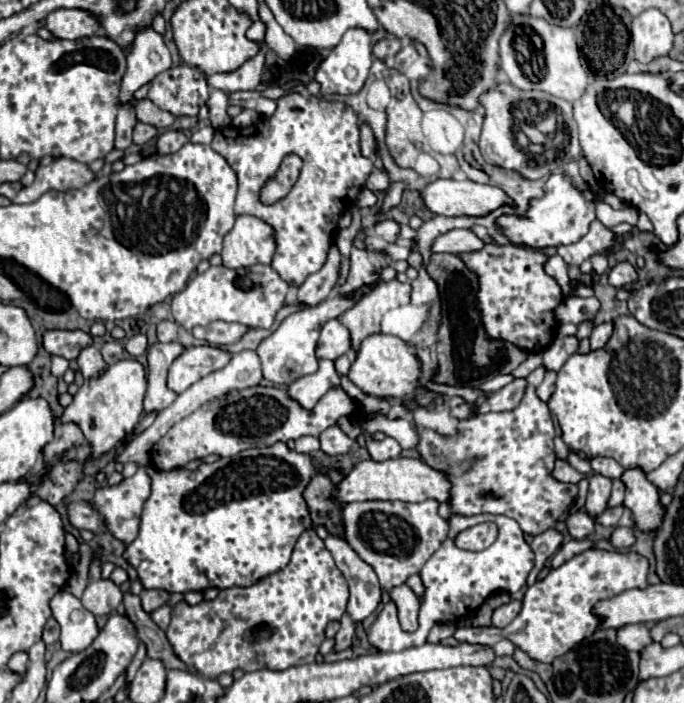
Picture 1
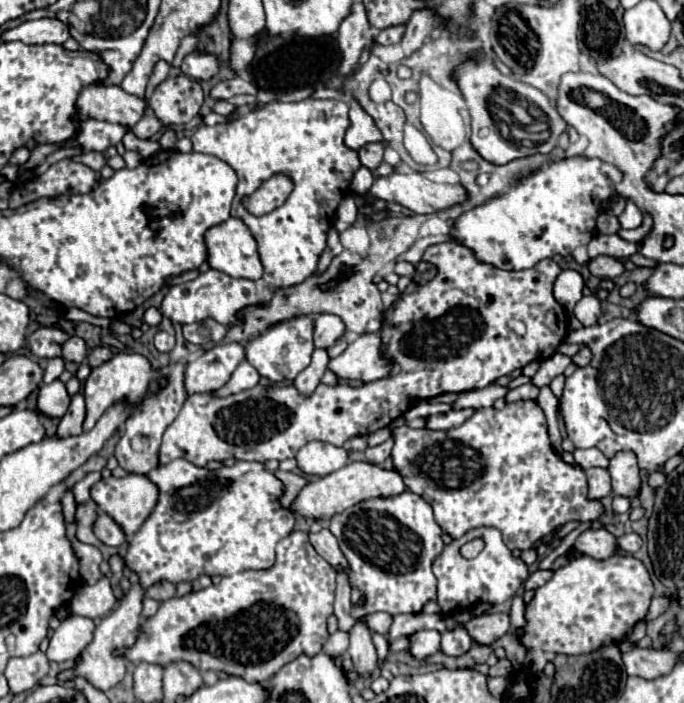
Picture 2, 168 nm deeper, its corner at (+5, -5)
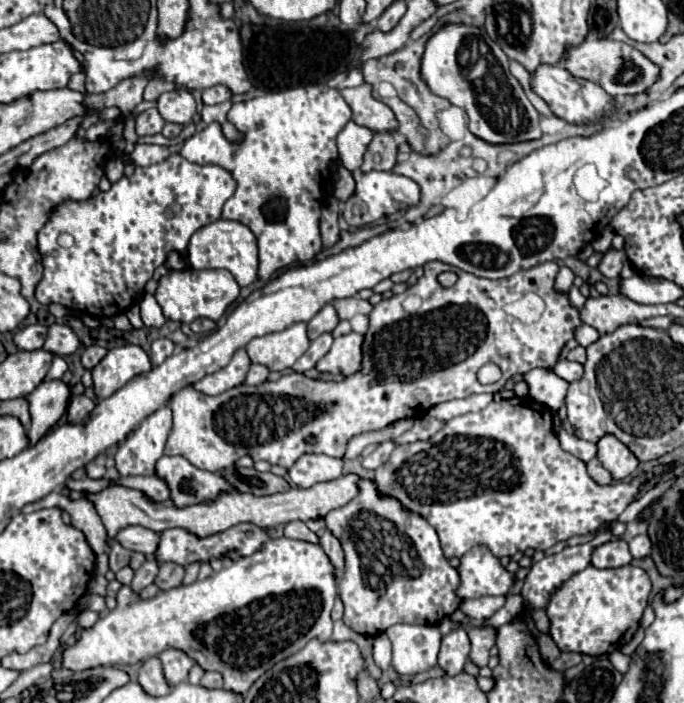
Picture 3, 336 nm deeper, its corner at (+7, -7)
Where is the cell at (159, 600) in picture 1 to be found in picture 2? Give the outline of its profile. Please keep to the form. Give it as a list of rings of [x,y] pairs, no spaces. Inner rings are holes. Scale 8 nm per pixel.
[[[167,580],[157,582],[151,588],[147,588],[147,598],[155,598],[155,600],[163,602],[163,600],[169,600],[171,596],[175,596],[175,584],[171,584]]]

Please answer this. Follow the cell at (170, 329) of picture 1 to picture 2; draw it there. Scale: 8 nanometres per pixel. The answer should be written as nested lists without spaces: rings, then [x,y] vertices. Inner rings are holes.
[[[163,330],[155,334],[155,348],[159,352],[171,352],[173,346],[175,346],[175,336],[171,336],[171,334],[163,332]]]

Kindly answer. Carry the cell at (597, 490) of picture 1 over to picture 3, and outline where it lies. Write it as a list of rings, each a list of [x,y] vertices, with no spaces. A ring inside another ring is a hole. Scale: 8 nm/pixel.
[[[593,458],[591,462],[587,462],[587,472],[589,476],[599,484],[599,486],[607,486],[609,482],[613,482],[611,474],[601,466],[601,462],[597,458]]]

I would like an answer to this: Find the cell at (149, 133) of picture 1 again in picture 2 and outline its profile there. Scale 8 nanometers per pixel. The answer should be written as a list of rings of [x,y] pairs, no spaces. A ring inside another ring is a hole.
[[[145,108],[143,118],[133,126],[133,134],[135,134],[137,138],[147,140],[147,138],[155,136],[161,128],[163,128],[163,124],[161,124],[159,118],[153,114],[153,110],[151,110],[151,108]]]

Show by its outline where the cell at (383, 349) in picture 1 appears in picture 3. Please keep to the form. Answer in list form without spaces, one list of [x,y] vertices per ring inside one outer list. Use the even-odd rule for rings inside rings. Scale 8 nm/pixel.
[[[357,332],[335,338],[331,350],[321,358],[321,362],[317,362],[317,370],[329,372],[329,374],[343,374],[343,376],[349,376],[349,374],[355,374],[357,370],[361,370],[363,338],[365,336],[357,334]]]

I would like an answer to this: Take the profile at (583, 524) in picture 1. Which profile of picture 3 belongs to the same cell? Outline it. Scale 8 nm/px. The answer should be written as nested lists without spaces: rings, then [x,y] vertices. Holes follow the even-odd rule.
[[[613,538],[597,546],[597,550],[593,550],[593,556],[591,556],[591,564],[595,568],[617,568],[629,562],[631,562],[631,554],[629,554],[627,542],[621,538]]]

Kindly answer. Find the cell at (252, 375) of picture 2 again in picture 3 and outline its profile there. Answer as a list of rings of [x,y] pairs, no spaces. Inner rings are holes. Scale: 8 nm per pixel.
[[[253,364],[253,366],[249,368],[249,374],[245,376],[245,384],[247,384],[247,386],[257,386],[257,384],[265,382],[267,376],[269,376],[269,370],[267,370],[265,366]]]

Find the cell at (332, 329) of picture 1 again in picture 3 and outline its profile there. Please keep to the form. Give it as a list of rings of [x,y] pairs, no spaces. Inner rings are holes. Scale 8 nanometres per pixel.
[[[331,304],[323,306],[309,322],[307,322],[307,334],[309,334],[309,340],[325,334],[325,332],[333,332],[335,326],[339,324],[339,316],[335,312],[335,308]]]

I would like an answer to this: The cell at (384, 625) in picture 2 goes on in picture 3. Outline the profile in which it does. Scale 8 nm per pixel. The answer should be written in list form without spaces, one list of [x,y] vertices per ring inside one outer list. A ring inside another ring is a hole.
[[[393,624],[385,634],[393,644],[393,668],[401,676],[413,676],[437,664],[441,644],[437,626]]]

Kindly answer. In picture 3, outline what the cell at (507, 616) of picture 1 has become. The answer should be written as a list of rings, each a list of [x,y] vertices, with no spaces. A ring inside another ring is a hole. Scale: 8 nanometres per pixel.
[[[473,626],[469,630],[469,640],[471,640],[471,654],[469,658],[477,666],[485,666],[489,660],[489,650],[495,646],[497,630],[491,626]]]

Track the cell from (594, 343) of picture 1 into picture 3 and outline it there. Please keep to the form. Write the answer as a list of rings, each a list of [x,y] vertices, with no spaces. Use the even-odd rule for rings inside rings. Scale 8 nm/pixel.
[[[561,360],[553,366],[553,372],[557,376],[561,376],[563,380],[567,382],[573,382],[573,380],[579,380],[583,376],[583,364],[579,362],[569,362],[569,360]]]

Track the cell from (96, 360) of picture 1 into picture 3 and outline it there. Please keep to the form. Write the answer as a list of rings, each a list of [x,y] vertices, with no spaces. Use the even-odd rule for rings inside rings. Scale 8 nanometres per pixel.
[[[53,324],[53,326],[49,326],[49,334],[47,334],[43,348],[57,356],[69,356],[79,348],[79,340],[69,326]]]

